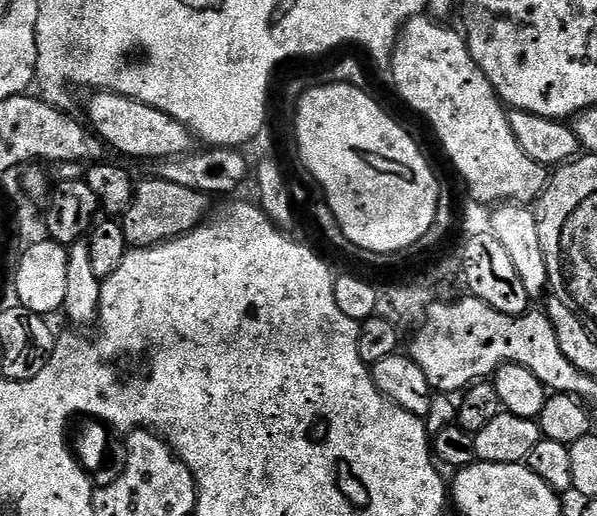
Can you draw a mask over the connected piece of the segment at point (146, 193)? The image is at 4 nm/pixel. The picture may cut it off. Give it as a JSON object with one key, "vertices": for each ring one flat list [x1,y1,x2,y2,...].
{"vertices":[[152,176,150,180,140,180,136,184,133,199,121,218,128,246,136,249,148,249,150,245,162,245,174,237,184,237,202,225,208,216,208,194,189,191,189,187,177,187,177,183,163,181,157,176]]}

